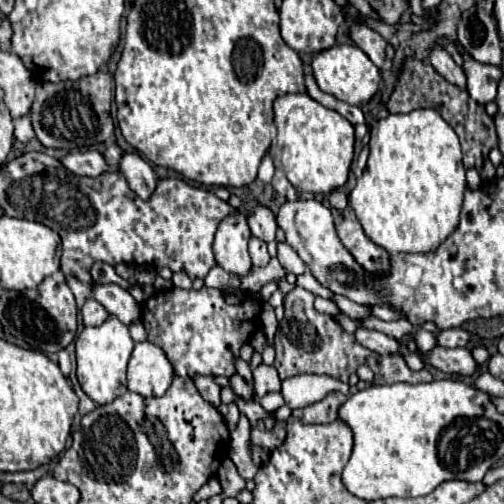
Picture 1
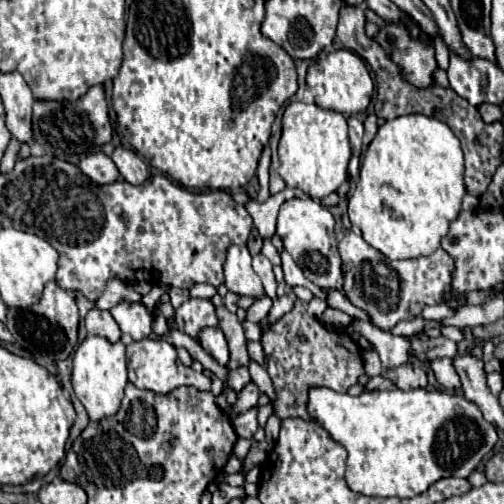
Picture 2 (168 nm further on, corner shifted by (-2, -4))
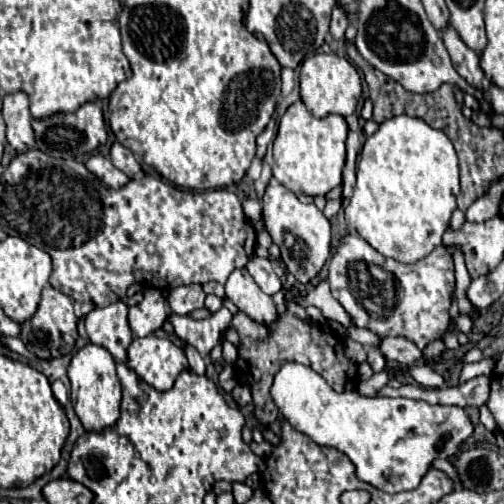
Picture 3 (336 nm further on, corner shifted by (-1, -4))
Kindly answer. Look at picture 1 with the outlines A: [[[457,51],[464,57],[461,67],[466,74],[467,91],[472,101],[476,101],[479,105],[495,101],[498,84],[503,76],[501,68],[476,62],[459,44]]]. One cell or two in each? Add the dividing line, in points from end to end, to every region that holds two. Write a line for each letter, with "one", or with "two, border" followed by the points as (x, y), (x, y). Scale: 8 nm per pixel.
A: one

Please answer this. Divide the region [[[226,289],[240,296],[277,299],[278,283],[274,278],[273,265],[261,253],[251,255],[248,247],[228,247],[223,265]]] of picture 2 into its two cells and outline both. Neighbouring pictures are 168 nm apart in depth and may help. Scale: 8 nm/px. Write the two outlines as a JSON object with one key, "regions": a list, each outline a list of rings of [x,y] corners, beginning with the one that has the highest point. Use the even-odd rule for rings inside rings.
{"regions":[[[[233,245],[228,247],[223,265],[226,289],[240,296],[264,298],[265,291],[260,277],[252,268],[252,255],[248,247]]],[[[261,253],[255,254],[252,256],[252,268],[260,277],[262,285],[264,285],[265,296],[274,300],[277,299],[276,288],[278,288],[278,283],[274,278],[273,265],[270,260]]]]}

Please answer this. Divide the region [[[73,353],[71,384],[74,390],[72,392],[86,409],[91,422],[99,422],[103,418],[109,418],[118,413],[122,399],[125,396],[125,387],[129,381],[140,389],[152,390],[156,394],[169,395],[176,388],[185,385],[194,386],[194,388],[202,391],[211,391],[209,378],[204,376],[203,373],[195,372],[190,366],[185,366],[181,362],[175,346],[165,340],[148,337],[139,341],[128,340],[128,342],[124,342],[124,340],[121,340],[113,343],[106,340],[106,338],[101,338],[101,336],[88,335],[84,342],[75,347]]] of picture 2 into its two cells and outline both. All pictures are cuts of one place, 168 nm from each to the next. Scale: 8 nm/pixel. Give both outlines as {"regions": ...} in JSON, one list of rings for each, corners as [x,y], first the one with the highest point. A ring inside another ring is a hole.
{"regions":[[[[88,335],[73,351],[71,384],[72,391],[86,409],[91,422],[99,422],[118,413],[128,381],[126,342],[109,342],[101,336]]],[[[144,338],[144,340],[128,340],[125,345],[126,360],[128,361],[128,381],[140,389],[146,389],[156,394],[169,395],[180,386],[190,385],[202,391],[211,391],[209,378],[200,372],[195,372],[190,366],[185,366],[177,349],[165,340]]]]}

